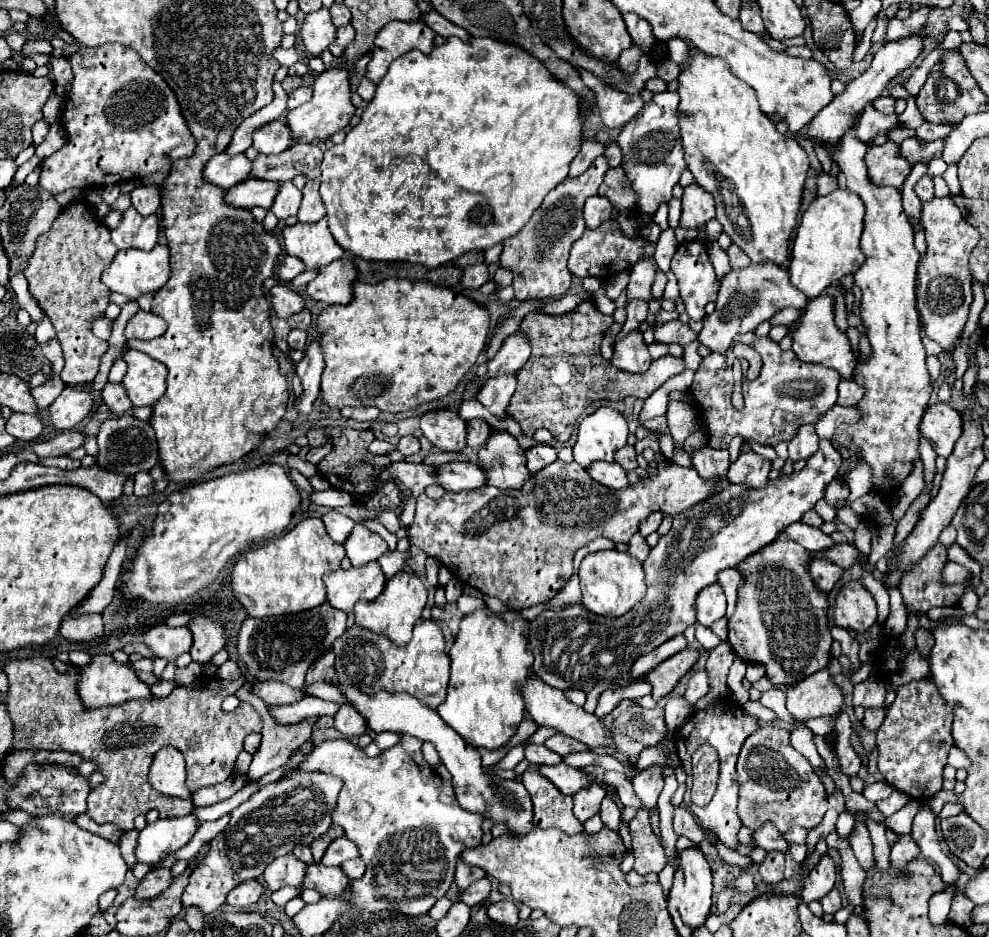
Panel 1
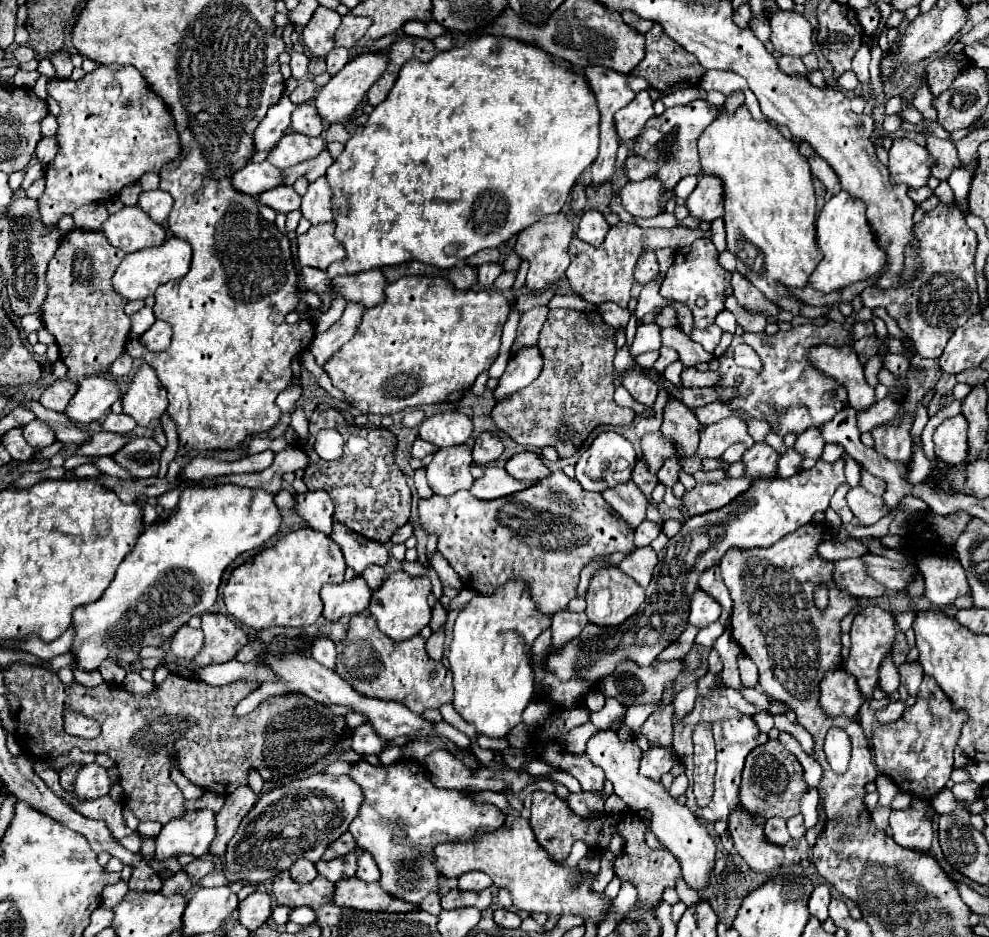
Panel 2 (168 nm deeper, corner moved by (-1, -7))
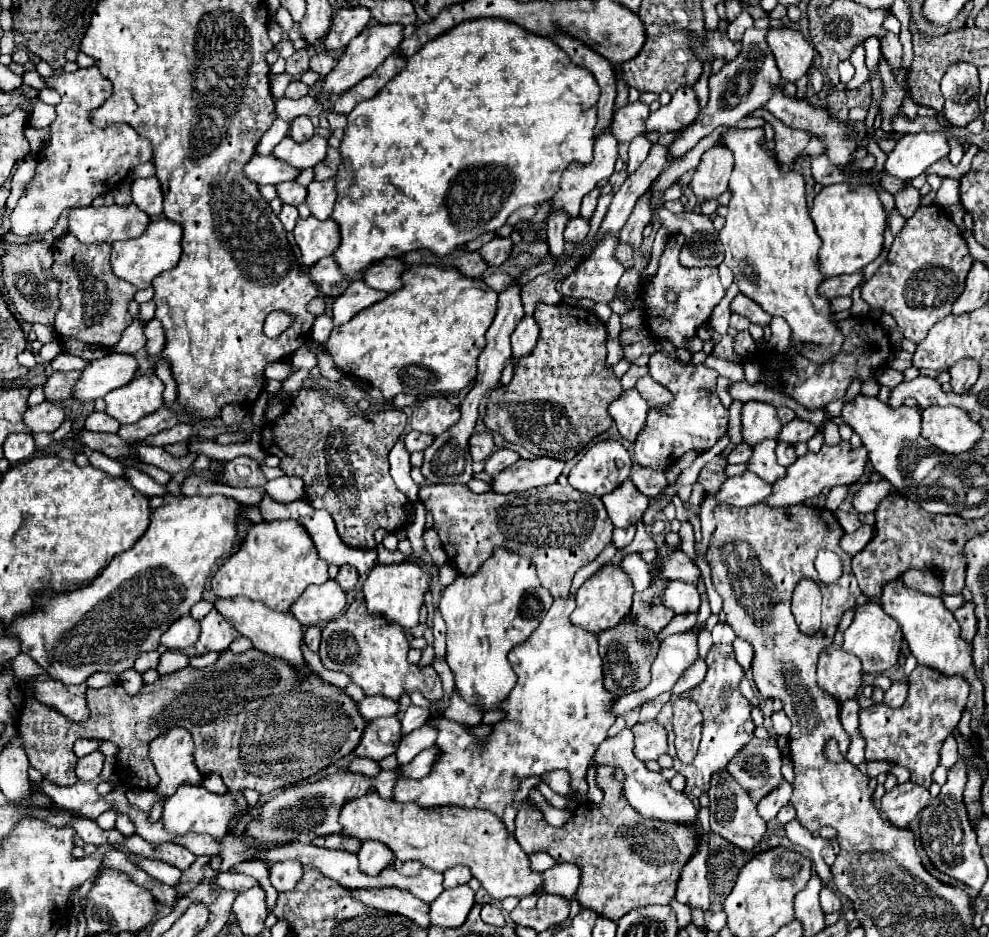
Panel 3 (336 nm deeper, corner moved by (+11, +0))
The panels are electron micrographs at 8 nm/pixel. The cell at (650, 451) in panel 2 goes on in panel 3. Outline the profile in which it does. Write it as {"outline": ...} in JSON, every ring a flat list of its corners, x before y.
{"outline":[[656,352,649,359,649,373,657,383,665,385,675,397,673,403,661,409,651,409,647,423,643,431,639,431,633,447,633,461,641,467,651,467,651,469,667,469,673,461,677,461,685,451,691,449,711,449,727,431,727,421,729,421,729,411,721,405,717,393,715,393,715,383,717,383,717,371,705,369,703,385,701,385,701,369,699,367,689,367,689,365,679,365,673,359,669,359,664,352]]}

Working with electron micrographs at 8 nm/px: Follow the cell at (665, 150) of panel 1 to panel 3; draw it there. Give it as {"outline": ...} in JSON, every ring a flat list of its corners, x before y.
{"outline":[[681,87,671,97,669,105,659,107,649,115,649,119,645,121,645,135,675,133,685,125,693,123,697,115,699,115,699,103,697,103,695,91,691,87]]}

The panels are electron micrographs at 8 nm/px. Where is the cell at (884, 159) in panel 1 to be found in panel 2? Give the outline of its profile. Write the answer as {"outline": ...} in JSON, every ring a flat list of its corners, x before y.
{"outline":[[897,138,889,150,891,182,903,182,909,188,927,186,933,166,929,150,911,138]]}

